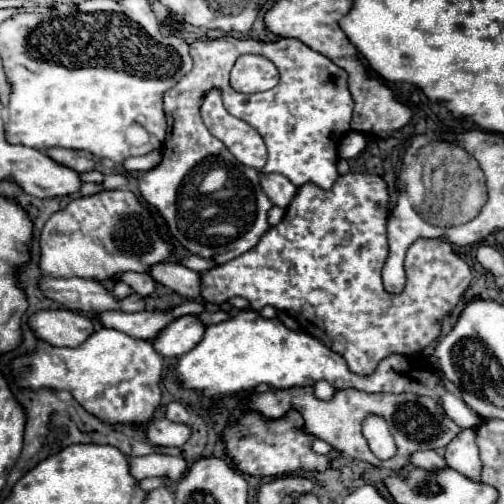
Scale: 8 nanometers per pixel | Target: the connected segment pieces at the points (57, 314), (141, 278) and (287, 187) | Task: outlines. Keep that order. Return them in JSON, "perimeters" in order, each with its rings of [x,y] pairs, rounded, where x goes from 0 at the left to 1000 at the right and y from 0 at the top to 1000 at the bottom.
{"perimeters":[[[[139,613],[75,617],[60,629],[71,669],[107,688],[155,688],[183,665],[183,637]]],[[[246,542],[246,546],[230,550],[230,554],[250,558],[282,589],[294,589],[294,585],[302,585],[310,577],[310,558],[298,546],[286,546],[286,542]]],[[[516,343],[516,367],[532,395],[560,415],[571,411],[579,387],[587,383],[587,371],[556,343]]]]}

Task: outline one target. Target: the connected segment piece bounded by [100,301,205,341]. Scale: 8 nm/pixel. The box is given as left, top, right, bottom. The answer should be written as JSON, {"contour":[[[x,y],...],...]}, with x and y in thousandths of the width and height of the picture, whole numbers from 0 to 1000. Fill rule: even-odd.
{"contour":[[[365,597],[345,605],[333,617],[278,617],[278,621],[242,621],[242,617],[210,617],[198,621],[198,637],[206,649],[234,653],[266,673],[306,673],[321,653],[329,653],[345,633],[373,621],[393,625],[407,617],[401,601]]]}

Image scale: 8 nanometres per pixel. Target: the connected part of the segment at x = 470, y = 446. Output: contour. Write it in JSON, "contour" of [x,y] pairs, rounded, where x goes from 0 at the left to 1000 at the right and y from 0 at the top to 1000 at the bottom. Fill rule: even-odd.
{"contour":[[[921,851],[889,887],[885,887],[885,919],[893,931],[925,942],[937,954],[952,950],[956,915],[948,903],[944,859],[937,851]]]}

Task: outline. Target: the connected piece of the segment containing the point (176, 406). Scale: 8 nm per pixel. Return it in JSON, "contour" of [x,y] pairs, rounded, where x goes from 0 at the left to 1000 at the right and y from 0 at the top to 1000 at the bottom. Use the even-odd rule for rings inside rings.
{"contour":[[[353,796],[333,800],[333,808],[329,808],[329,827],[333,827],[337,835],[345,835],[345,839],[373,839],[373,835],[377,835],[373,812],[369,812],[361,800],[353,800]]]}

